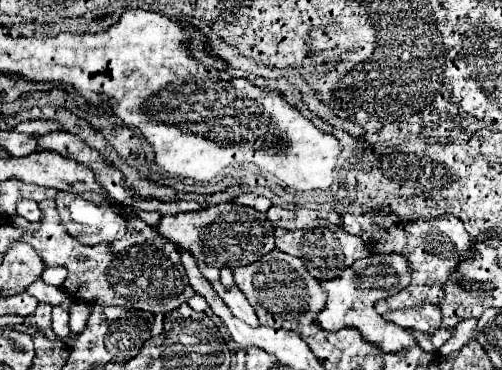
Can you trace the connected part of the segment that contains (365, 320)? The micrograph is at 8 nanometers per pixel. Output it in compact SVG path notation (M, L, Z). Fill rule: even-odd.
M372 254L368 258L360 258L338 278L322 282L328 298L324 310L318 316L318 324L324 330L340 330L342 326L354 326L360 330L364 340L368 340L382 352L398 352L410 348L416 344L414 338L404 328L398 328L396 324L388 324L386 320L382 320L382 316L374 310L374 302L386 296L384 288L402 290L408 286L408 282L408 262L400 254Z

